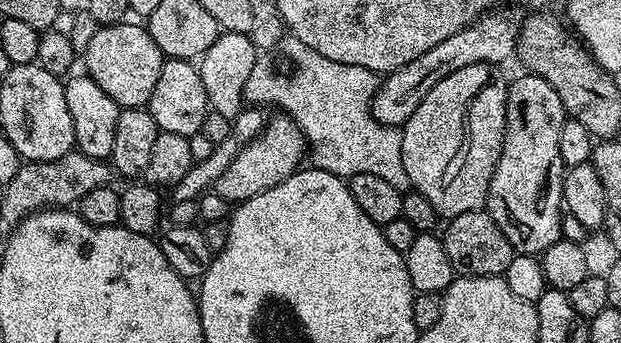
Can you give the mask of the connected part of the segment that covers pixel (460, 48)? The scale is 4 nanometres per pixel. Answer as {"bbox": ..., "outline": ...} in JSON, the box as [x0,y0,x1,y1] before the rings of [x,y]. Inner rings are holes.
{"bbox":[373,16,516,127],"outline":[[[482,16],[480,19],[468,25],[463,31],[455,31],[451,39],[443,39],[431,51],[423,51],[419,59],[411,59],[403,67],[399,67],[394,73],[388,74],[380,82],[379,92],[374,98],[373,116],[385,125],[400,127],[405,120],[423,103],[427,91],[439,83],[439,79],[447,79],[451,71],[459,71],[459,67],[471,67],[472,65],[500,66],[500,61],[505,61],[514,56],[516,48],[516,30],[505,29],[505,25],[497,17]]]}

